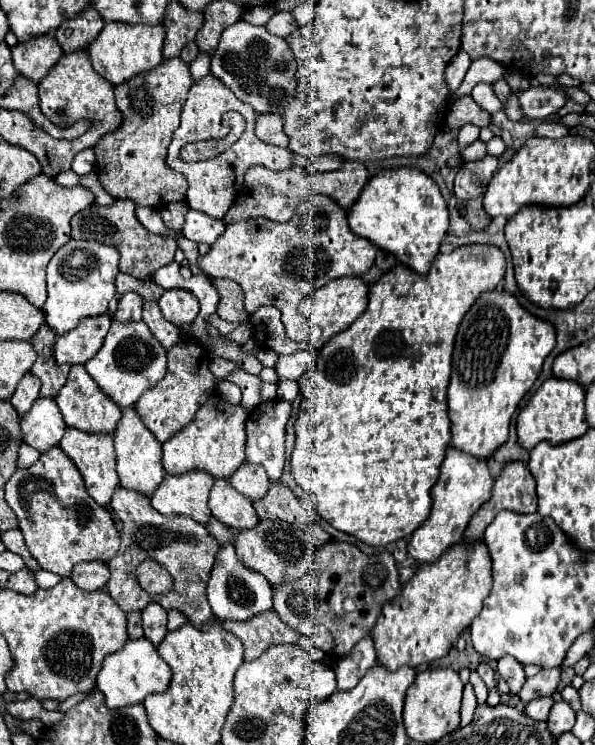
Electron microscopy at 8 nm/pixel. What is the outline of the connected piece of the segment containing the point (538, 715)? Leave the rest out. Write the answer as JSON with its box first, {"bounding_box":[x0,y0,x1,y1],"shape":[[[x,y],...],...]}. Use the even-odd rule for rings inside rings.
{"bounding_box":[526,697,554,721],"shape":[[[540,697],[540,699],[534,699],[526,705],[526,715],[536,719],[536,721],[548,721],[548,715],[550,715],[550,709],[552,709],[554,701],[550,697]]]}

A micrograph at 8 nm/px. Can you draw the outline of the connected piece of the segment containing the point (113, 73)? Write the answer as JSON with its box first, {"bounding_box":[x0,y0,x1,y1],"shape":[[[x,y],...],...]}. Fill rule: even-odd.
{"bounding_box":[88,23,164,85],"shape":[[[106,23],[98,39],[88,47],[88,57],[94,65],[94,71],[112,85],[120,85],[144,71],[154,69],[162,63],[162,43],[164,27],[162,25],[124,25],[124,23]]]}

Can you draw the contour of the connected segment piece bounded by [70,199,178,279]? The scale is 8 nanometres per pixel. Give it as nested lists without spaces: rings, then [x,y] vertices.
[[[118,199],[112,207],[100,207],[100,205],[90,205],[88,209],[82,209],[76,213],[70,221],[70,237],[72,239],[94,239],[104,245],[114,245],[116,251],[120,253],[120,271],[134,275],[138,279],[148,279],[154,275],[156,269],[166,265],[168,261],[174,259],[176,251],[176,241],[170,235],[156,235],[148,233],[144,225],[134,215],[136,205],[126,199]]]

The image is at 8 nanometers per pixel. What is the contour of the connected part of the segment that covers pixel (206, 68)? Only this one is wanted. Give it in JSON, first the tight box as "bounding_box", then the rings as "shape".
{"bounding_box":[190,53,210,81],"shape":[[[200,53],[192,63],[190,63],[190,73],[194,77],[194,81],[204,79],[206,75],[210,75],[210,55]]]}

